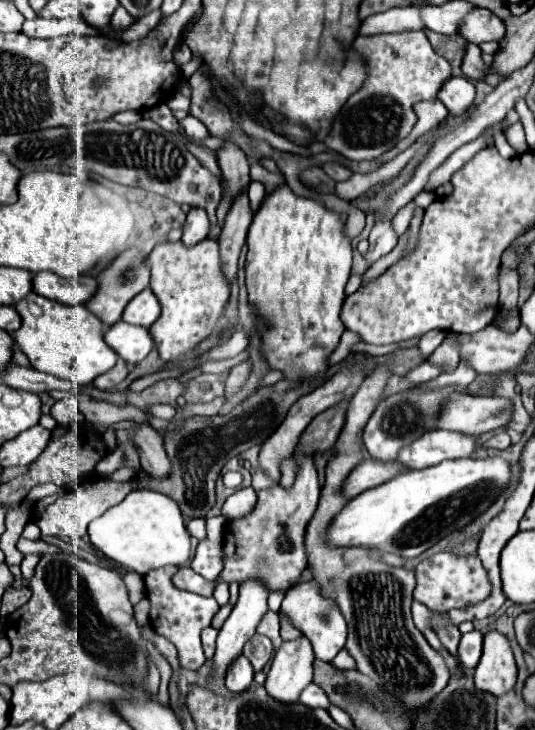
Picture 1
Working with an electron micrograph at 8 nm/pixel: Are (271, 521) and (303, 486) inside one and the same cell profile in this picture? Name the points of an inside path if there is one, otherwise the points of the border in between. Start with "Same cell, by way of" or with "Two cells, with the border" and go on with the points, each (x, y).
Same cell, by way of (282, 501)

